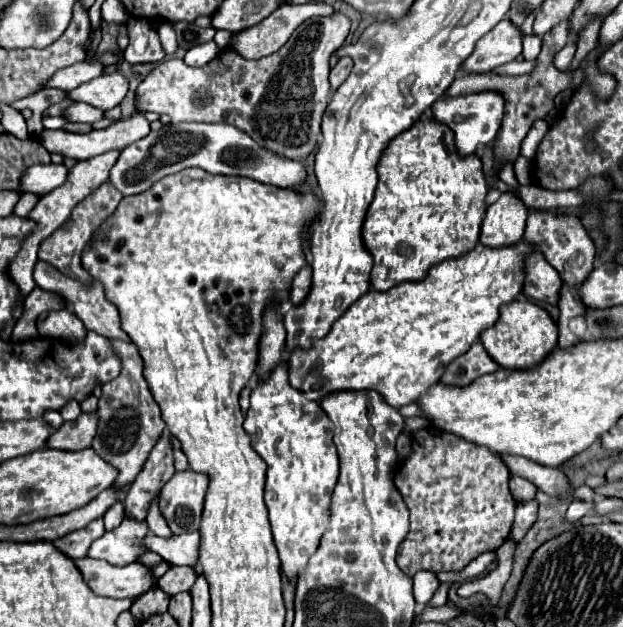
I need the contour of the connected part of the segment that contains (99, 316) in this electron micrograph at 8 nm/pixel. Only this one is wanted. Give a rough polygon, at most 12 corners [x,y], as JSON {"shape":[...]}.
{"shape":[[38,260],[34,282],[72,304],[86,330],[130,340],[98,280],[82,284]]}

